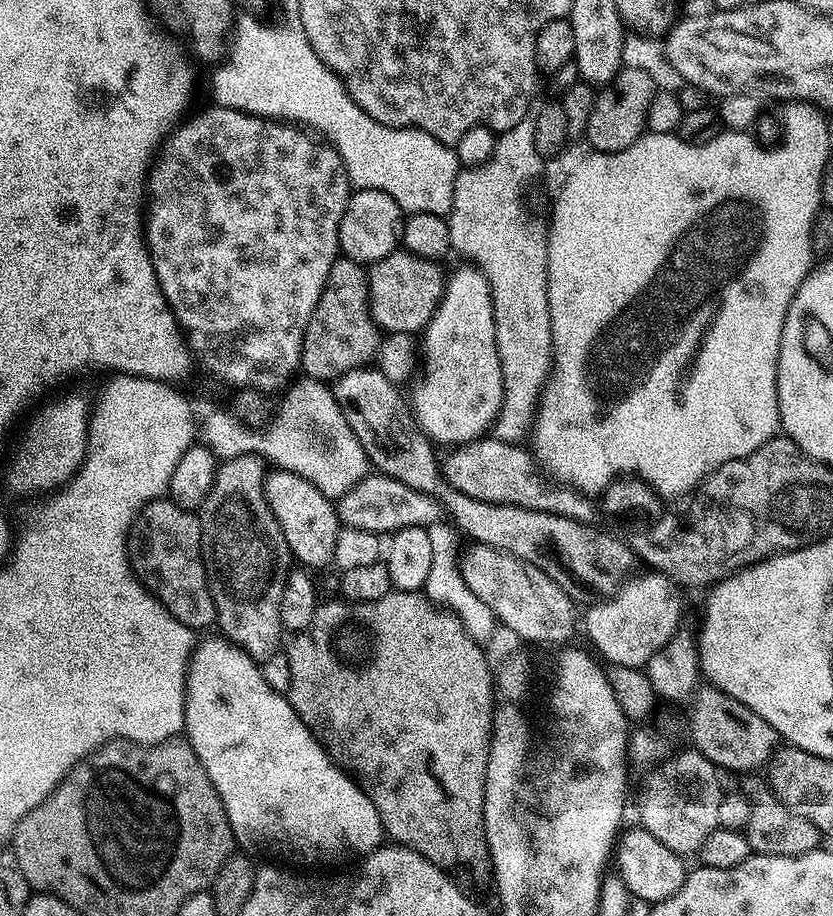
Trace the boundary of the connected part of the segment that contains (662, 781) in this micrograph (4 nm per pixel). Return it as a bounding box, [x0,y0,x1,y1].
[640,750,726,858]

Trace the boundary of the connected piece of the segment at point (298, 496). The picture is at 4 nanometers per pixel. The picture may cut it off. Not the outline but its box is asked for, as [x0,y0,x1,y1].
[264,470,342,570]

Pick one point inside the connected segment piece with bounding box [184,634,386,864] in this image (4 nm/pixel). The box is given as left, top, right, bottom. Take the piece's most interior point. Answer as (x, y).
(282, 793)

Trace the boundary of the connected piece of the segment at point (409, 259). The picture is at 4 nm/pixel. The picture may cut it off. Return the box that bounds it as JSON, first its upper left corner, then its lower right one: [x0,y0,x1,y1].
[367,250,445,333]

